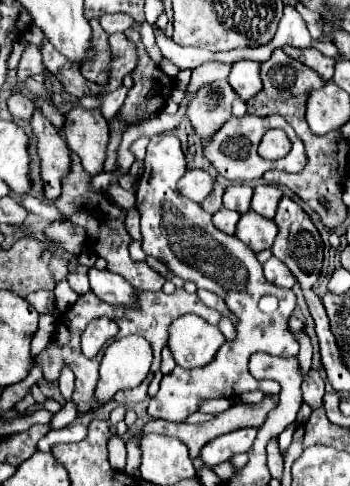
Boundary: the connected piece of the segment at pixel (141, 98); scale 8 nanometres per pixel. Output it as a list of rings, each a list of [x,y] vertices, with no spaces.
[[[129,29],[127,35],[129,35],[131,41],[137,43],[137,49],[139,49],[139,65],[137,65],[137,69],[135,69],[135,75],[133,75],[135,85],[133,85],[133,89],[129,91],[127,101],[125,101],[125,105],[119,109],[119,115],[115,115],[115,119],[113,119],[111,125],[109,125],[109,127],[111,127],[111,139],[109,139],[107,161],[105,161],[105,171],[109,171],[109,173],[117,171],[117,167],[119,167],[119,165],[117,165],[117,151],[119,151],[119,143],[121,143],[123,131],[125,131],[129,125],[137,125],[137,123],[141,123],[141,121],[145,121],[145,119],[151,119],[157,111],[161,111],[161,109],[165,107],[167,97],[169,97],[171,91],[173,91],[173,79],[167,79],[167,75],[159,69],[159,65],[153,63],[153,59],[151,59],[149,53],[145,51],[145,45],[143,45],[141,39],[139,39],[139,33],[137,33],[135,29]]]

